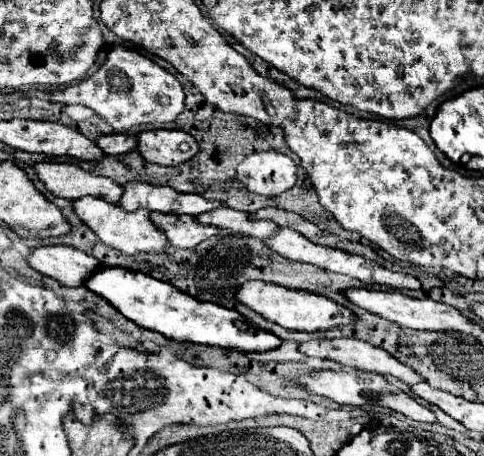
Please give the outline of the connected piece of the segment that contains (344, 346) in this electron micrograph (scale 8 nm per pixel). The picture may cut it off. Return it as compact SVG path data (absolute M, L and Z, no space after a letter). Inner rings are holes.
M354 336L300 342L298 350L302 350L302 354L306 354L306 356L336 360L342 366L352 366L352 368L368 370L368 372L376 372L376 374L390 374L390 376L404 380L406 384L420 382L420 376L412 368L400 364L394 356L390 356L382 348L372 346L370 342L358 340Z

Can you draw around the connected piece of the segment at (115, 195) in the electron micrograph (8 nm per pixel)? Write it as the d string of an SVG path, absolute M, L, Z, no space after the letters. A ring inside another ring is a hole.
M34 162L32 168L44 186L60 198L76 200L82 196L96 196L116 204L122 196L122 186L110 178L96 176L68 162Z

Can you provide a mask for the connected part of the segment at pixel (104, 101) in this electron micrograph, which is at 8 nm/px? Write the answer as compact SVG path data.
M112 46L106 62L86 80L60 90L58 102L82 104L102 116L116 132L126 132L140 124L174 122L184 110L184 92L176 76L148 60L146 56L126 48Z

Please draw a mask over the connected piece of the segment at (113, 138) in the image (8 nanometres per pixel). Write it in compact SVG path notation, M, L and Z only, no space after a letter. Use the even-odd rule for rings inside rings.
M108 134L108 136L100 136L96 140L96 144L104 154L120 156L120 154L126 154L126 152L134 150L136 136L134 134Z

